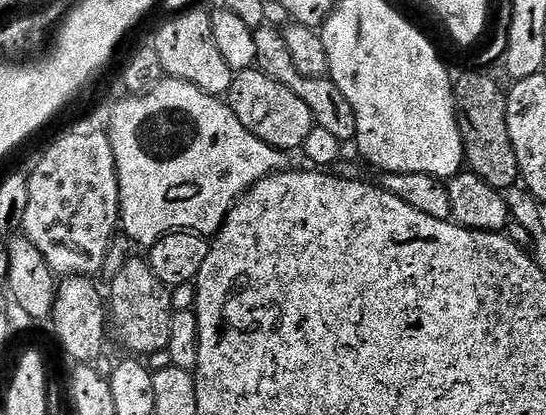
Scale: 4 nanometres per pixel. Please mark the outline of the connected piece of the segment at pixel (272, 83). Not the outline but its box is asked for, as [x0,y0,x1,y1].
[224,66,316,154]

